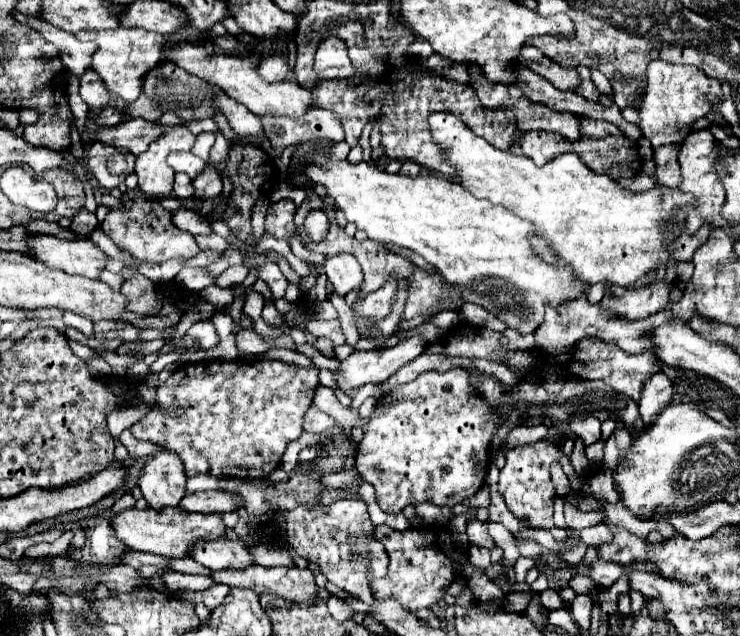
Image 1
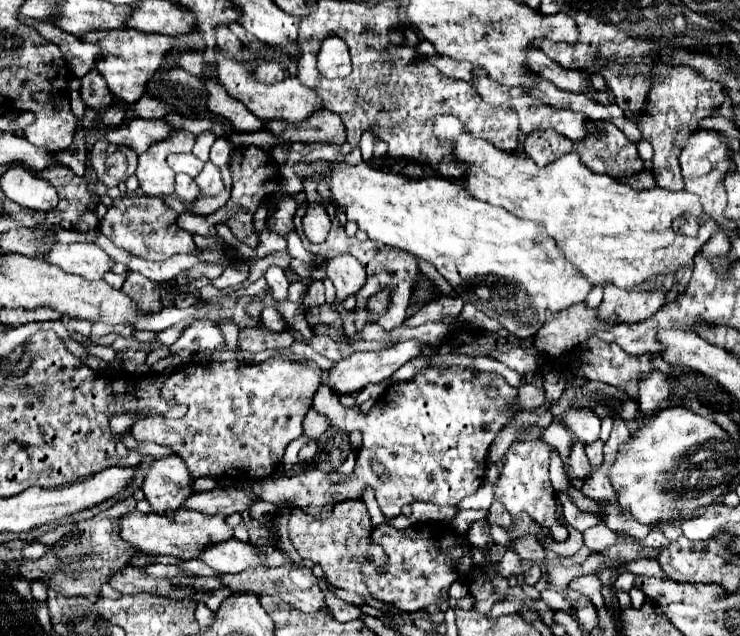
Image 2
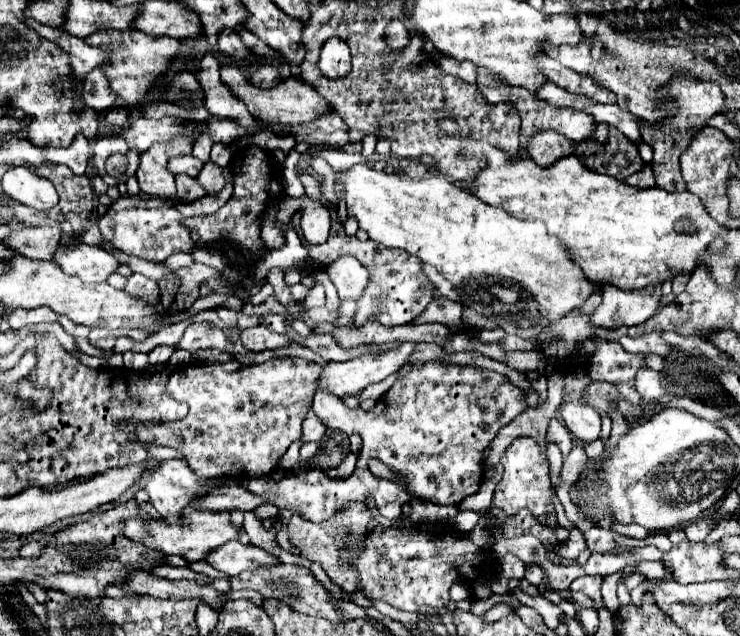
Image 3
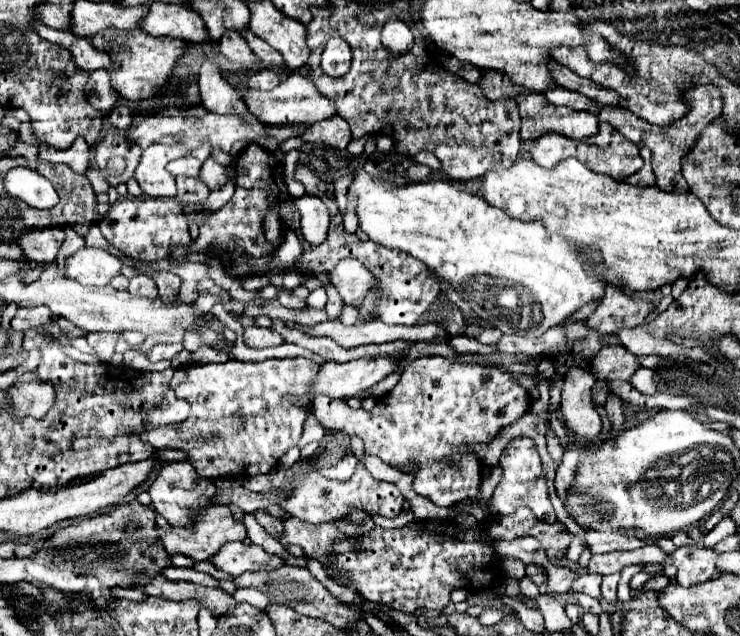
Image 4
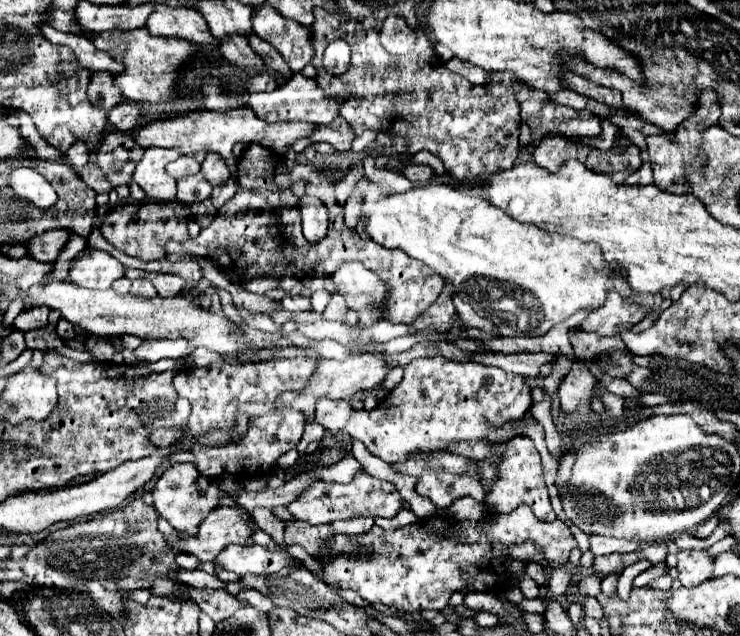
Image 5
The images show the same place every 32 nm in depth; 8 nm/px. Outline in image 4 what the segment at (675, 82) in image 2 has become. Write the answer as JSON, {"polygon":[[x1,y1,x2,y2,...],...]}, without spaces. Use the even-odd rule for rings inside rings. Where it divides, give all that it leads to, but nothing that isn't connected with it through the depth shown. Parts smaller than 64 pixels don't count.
{"polygon":[[684,86,684,98,688,104,688,114,674,122,670,128,662,128,658,132,644,132,644,144,652,152,652,168,656,176,656,186,660,190,668,192,688,192,688,184,682,178,682,166,684,158,688,158,688,150,696,146,696,138,700,138,700,130,704,130,708,124,712,124,722,114,722,98,720,90,716,86]]}

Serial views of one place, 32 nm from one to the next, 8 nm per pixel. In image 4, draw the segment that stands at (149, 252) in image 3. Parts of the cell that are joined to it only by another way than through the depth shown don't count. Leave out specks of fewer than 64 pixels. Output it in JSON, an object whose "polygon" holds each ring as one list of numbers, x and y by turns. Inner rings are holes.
{"polygon":[[126,198,110,206,104,218,98,222,102,236,118,250,130,258,140,258,144,262,164,260,170,256,170,244,186,246,190,242,188,214,152,214,152,198]]}

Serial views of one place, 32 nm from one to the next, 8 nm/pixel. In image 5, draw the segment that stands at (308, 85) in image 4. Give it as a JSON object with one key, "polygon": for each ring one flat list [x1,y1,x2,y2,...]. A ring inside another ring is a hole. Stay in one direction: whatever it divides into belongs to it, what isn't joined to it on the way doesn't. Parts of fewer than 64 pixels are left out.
{"polygon":[[294,74,286,84,276,88,274,92,260,92,260,94,248,94,246,100,254,114,262,118,264,122,292,122,292,120,304,120,314,124,328,124,338,118,340,104,346,102,352,96,352,92,340,92,334,96,328,96,322,92,322,88,316,84,314,78,306,78,302,74]]}

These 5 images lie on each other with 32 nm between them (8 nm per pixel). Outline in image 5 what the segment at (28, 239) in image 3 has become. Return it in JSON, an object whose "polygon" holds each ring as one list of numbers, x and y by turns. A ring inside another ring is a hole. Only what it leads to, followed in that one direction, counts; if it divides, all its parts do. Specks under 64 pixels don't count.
{"polygon":[[50,230,34,240,30,240,28,250,30,256,40,260,40,262,54,262,58,258,58,254,62,252,62,248,66,246,66,242,70,240,72,232,68,230]]}

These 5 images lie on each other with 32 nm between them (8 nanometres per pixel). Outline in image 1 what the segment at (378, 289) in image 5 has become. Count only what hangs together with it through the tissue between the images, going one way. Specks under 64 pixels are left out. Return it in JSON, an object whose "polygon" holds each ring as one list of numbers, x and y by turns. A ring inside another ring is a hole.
{"polygon":[[336,254,336,256,328,258,324,264,324,270,326,270,326,276,332,282,334,290,340,296,346,296,350,290,360,288,364,282,362,268,352,254]]}

